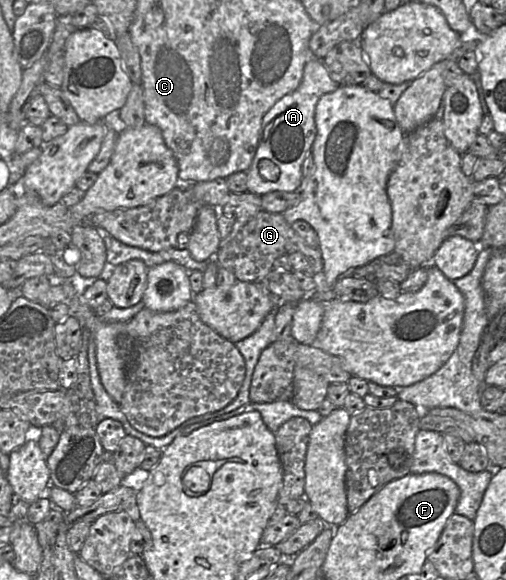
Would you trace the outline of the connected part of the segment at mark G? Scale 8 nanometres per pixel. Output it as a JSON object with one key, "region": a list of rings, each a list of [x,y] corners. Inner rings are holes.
{"region":[[[261,210],[251,219],[237,219],[232,231],[220,240],[216,261],[219,266],[234,273],[238,281],[260,282],[272,269],[274,261],[291,252],[303,254],[314,274],[323,270],[323,261],[318,248],[308,246],[286,222],[282,213]]]}

